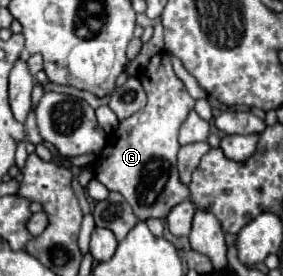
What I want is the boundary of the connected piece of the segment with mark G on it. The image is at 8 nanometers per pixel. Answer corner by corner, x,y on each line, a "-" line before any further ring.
168,53
154,55
138,79
144,85
148,103
142,111
120,121
118,129
110,135
108,145
94,161
94,177
110,191
122,193
140,221
166,219
172,207
190,197
188,187
178,177
176,153
180,149
178,129
186,119
186,113
192,111
194,99
172,71

